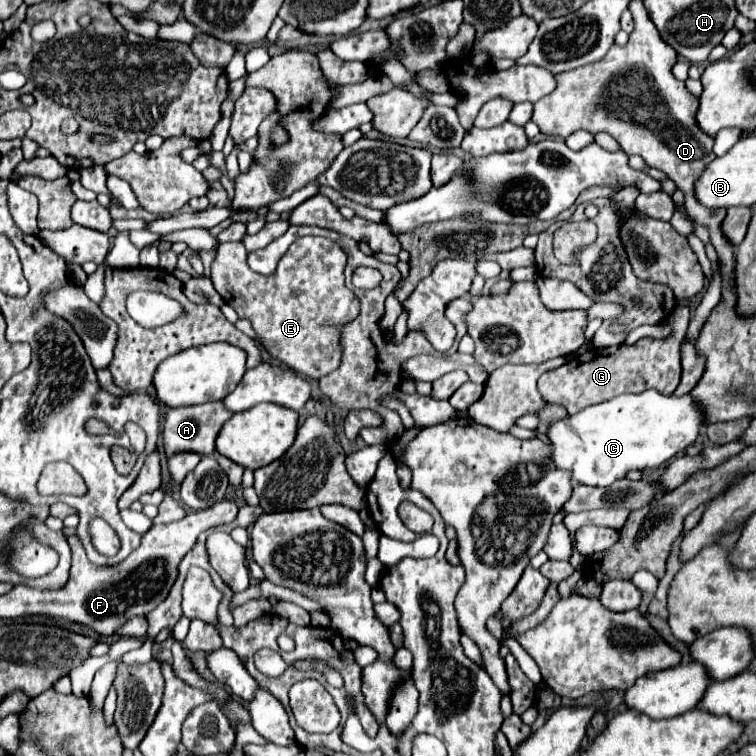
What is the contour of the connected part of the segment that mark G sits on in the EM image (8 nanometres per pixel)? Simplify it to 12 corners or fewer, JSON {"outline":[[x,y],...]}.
{"outline":[[689,306],[667,340],[589,350],[545,372],[537,390],[569,414],[625,392],[671,396]]}

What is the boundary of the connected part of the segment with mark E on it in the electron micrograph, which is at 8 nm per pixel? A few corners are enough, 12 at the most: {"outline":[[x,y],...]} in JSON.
{"outline":[[297,238],[273,278],[242,241],[211,282],[275,360],[323,378],[359,300],[345,252]]}

